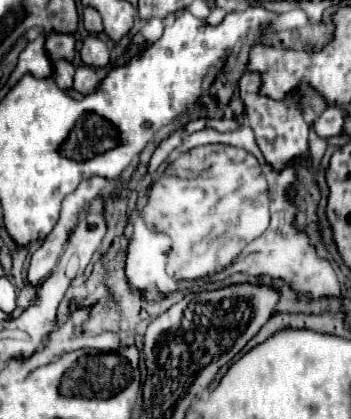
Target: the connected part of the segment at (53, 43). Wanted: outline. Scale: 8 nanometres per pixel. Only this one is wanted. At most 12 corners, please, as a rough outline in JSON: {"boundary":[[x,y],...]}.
{"boundary":[[64,33],[46,35],[46,51],[54,59],[74,59],[76,39]]}

